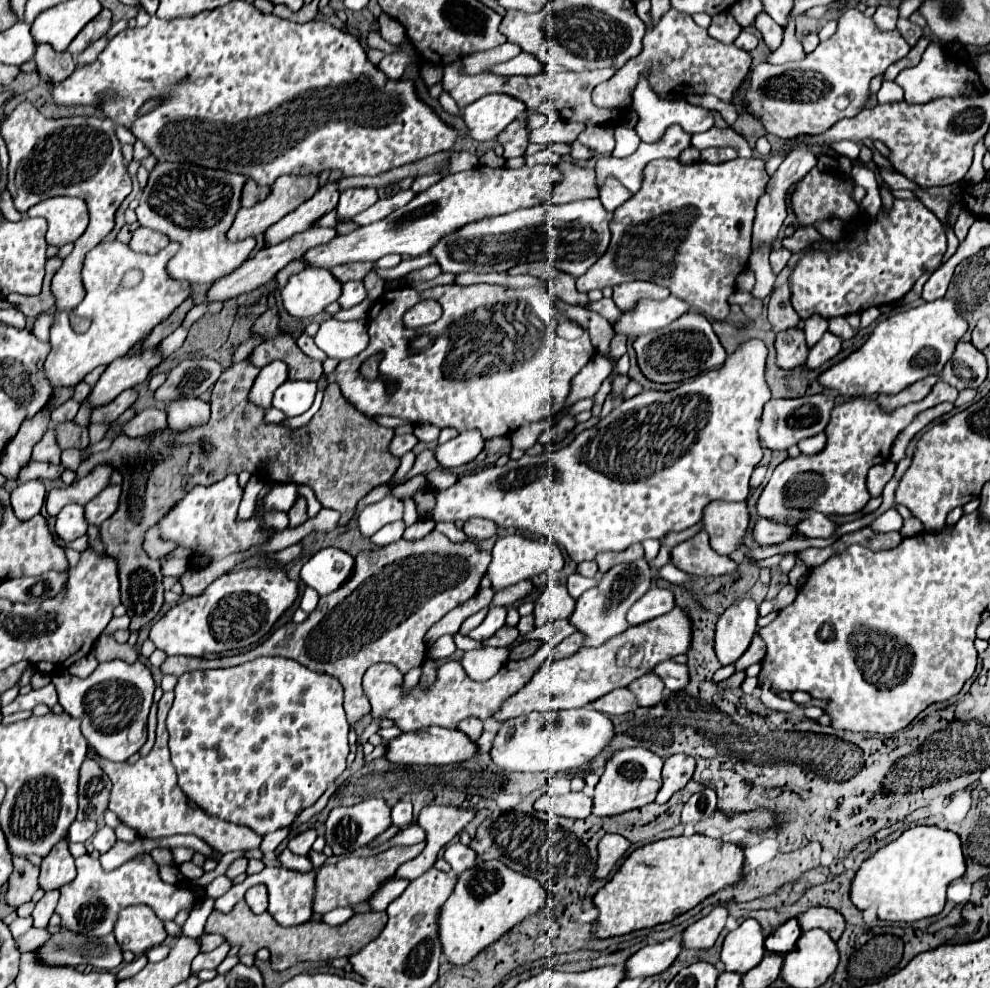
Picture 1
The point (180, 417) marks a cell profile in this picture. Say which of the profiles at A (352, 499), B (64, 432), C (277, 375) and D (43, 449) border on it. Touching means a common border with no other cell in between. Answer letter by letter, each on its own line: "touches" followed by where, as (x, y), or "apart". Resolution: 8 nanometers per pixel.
A: touches (196, 425)
B: apart
C: apart
D: apart

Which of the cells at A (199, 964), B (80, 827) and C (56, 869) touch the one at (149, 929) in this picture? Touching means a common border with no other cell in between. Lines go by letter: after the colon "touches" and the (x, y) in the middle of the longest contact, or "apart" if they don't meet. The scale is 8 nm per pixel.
A: apart
B: apart
C: apart

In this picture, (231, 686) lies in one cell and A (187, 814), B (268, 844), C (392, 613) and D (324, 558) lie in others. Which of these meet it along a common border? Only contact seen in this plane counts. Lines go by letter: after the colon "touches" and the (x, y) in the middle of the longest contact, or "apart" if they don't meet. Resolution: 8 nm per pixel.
A: touches (206, 812)
B: touches (276, 830)
C: touches (286, 658)
D: apart

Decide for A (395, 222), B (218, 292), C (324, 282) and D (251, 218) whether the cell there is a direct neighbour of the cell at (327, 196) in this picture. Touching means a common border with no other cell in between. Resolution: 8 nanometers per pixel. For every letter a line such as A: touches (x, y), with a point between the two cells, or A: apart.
A: apart
B: touches (290, 236)
C: apart
D: touches (291, 212)

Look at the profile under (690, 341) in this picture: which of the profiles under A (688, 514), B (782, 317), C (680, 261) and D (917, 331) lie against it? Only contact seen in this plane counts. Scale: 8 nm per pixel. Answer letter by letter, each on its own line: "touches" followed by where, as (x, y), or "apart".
A: touches (716, 367)
B: apart
C: touches (701, 313)
D: apart

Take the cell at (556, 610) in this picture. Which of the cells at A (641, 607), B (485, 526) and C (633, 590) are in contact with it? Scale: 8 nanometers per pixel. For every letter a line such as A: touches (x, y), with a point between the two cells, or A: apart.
A: apart
B: apart
C: touches (572, 610)

